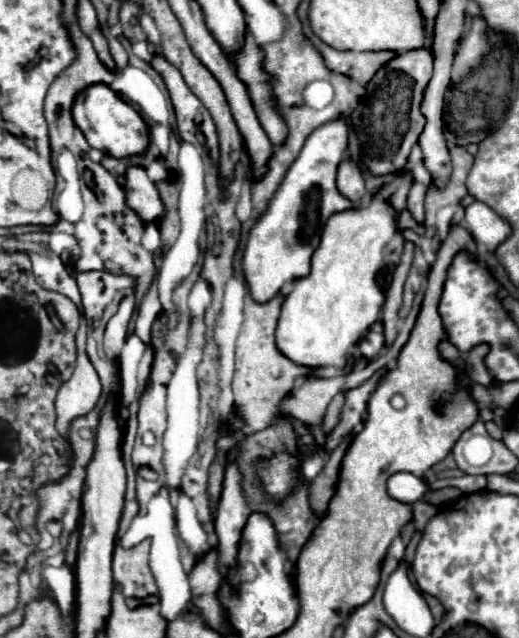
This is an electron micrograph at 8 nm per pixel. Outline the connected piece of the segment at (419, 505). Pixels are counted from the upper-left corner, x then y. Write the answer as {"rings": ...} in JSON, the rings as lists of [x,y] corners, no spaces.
{"rings":[[[415,501],[411,505],[411,511],[413,511],[413,523],[415,523],[415,529],[417,531],[423,531],[423,527],[427,525],[427,521],[437,513],[437,507],[425,503],[425,501]]]}

